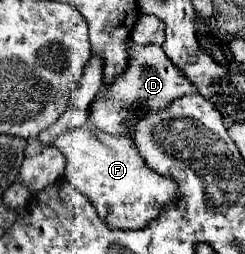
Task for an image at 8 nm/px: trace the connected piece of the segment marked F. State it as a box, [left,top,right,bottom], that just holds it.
[51,122,177,230]

